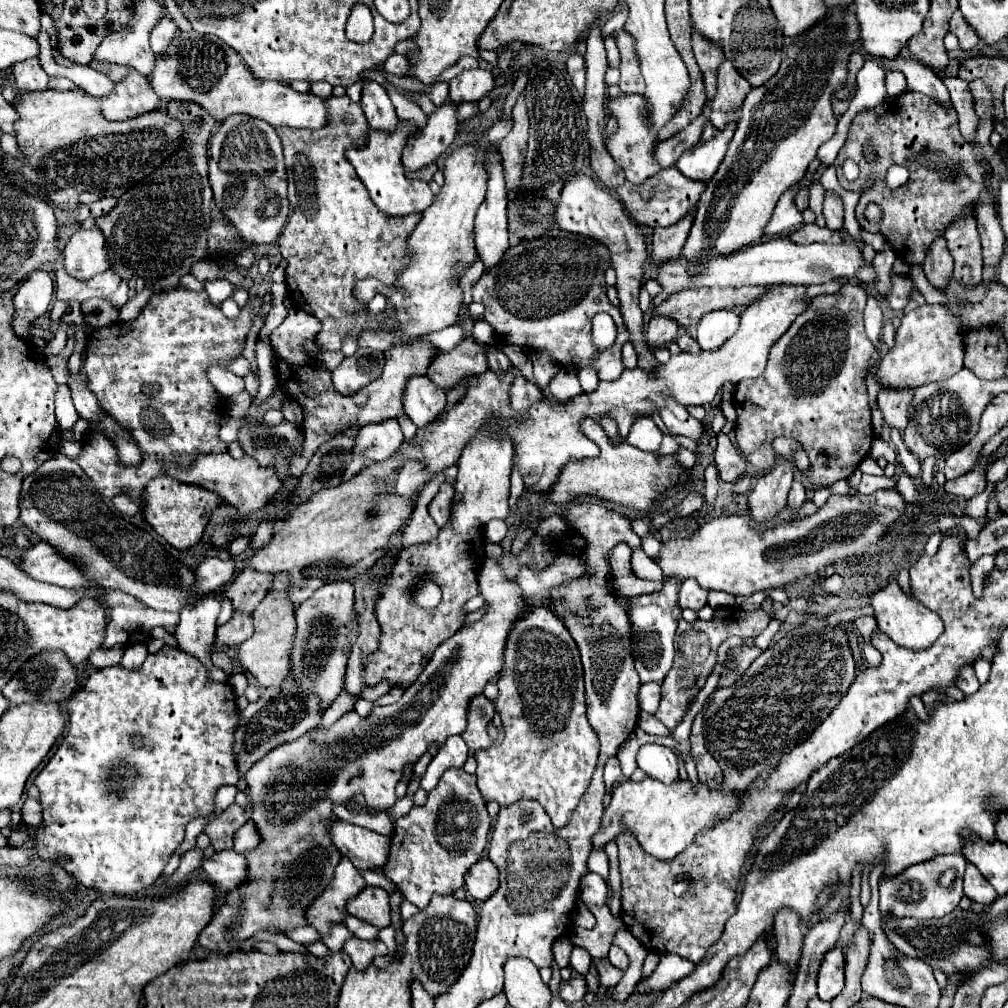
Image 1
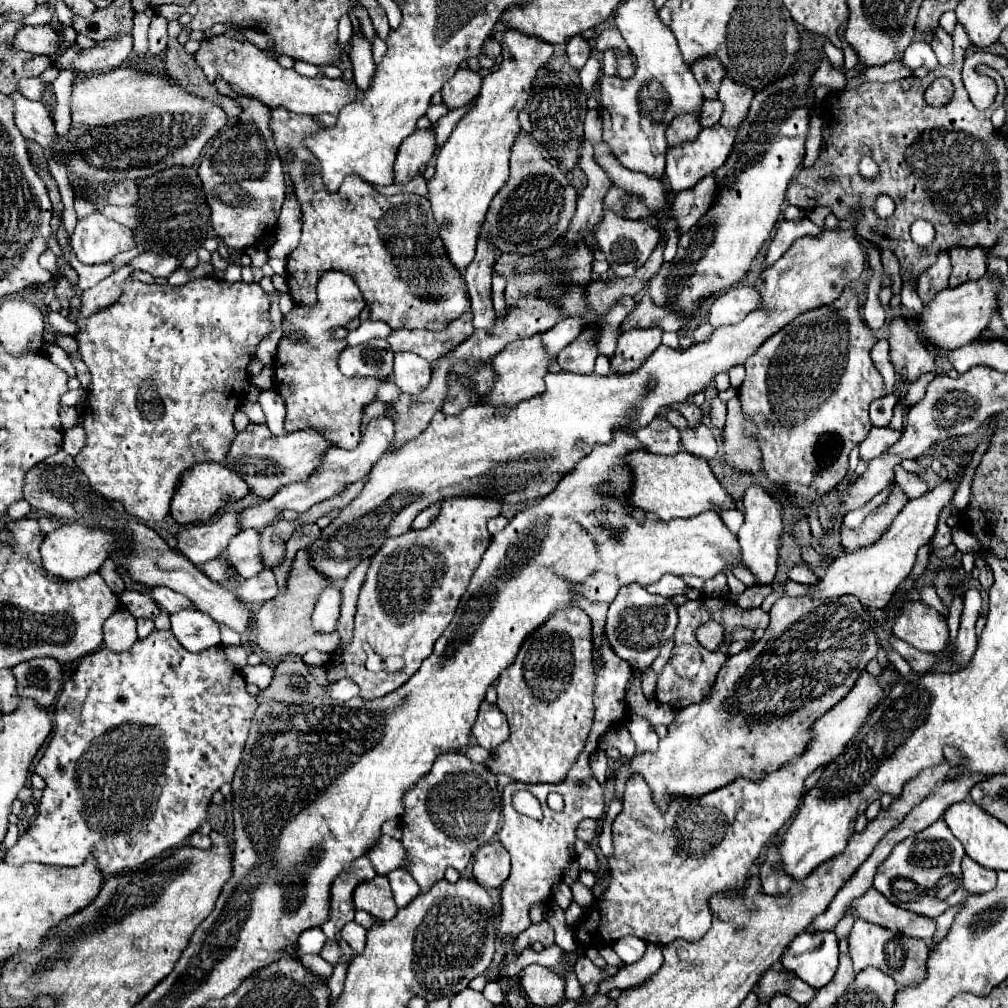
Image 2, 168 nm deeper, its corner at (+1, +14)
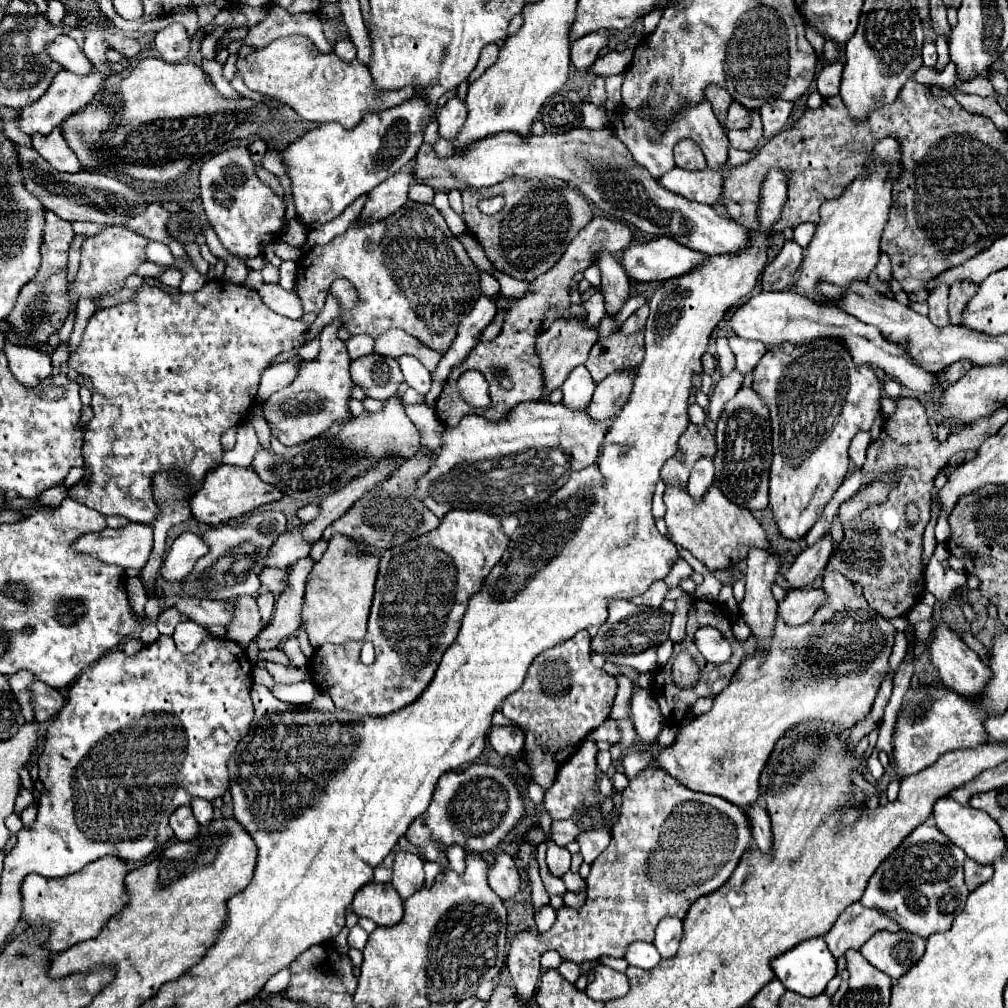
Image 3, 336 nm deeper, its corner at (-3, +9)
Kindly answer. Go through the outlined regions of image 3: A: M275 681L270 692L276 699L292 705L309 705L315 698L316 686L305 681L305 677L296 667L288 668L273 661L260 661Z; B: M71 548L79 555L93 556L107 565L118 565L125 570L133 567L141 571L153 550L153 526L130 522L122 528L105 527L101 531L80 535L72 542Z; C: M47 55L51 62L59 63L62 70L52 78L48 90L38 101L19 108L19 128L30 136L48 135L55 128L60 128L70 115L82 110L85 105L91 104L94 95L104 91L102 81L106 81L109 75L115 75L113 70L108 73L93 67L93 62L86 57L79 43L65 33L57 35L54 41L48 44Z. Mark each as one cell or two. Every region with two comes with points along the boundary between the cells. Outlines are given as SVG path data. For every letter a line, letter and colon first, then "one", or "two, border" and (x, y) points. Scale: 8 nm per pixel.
A: two, border (304, 680), (290, 683), (275, 682)
B: one
C: two, border (93, 67), (86, 74), (78, 74), (72, 70), (62, 68)

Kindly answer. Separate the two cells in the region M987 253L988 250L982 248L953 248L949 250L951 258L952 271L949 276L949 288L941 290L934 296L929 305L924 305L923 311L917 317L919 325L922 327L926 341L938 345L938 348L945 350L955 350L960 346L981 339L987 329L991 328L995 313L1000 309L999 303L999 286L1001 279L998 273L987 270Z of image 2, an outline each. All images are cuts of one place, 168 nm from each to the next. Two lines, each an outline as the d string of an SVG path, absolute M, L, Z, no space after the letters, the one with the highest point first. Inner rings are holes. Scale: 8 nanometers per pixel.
M953 248L949 250L952 271L949 276L949 287L956 288L987 274L987 253L982 248Z
M987 270L987 274L978 280L964 282L956 288L941 290L929 305L924 305L923 311L917 317L926 335L926 341L938 345L938 348L955 350L973 340L981 339L981 334L991 328L994 315L1000 309L1000 285L998 273Z

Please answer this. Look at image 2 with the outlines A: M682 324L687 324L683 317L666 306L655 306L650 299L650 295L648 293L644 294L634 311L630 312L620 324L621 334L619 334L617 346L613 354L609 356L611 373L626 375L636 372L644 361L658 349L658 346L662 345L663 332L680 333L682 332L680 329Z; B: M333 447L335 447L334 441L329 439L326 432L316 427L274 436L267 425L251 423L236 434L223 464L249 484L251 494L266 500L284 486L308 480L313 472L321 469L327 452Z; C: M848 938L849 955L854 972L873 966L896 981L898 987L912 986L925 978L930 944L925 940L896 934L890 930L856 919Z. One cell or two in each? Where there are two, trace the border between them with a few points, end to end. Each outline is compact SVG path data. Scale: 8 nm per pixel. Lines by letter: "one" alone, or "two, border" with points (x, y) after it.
A: two, border (663, 331), (658, 327), (650, 327), (628, 329), (621, 333)
B: one
C: one

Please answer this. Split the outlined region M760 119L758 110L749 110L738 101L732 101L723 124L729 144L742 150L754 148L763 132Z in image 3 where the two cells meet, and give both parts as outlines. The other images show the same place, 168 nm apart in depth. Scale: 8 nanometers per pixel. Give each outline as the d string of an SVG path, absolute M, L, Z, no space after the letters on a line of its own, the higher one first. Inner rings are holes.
M732 101L727 111L725 124L723 124L725 132L734 129L742 130L749 125L750 110L743 105L740 105L738 101Z
M756 109L750 110L750 125L745 129L734 129L725 132L728 137L729 144L736 149L751 150L757 144L762 136L763 128L760 121L760 113Z

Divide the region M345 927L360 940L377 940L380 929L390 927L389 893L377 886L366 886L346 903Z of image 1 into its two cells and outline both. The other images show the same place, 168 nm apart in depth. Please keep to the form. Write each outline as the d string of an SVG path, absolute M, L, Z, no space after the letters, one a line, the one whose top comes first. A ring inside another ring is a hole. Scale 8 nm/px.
M366 886L346 903L346 914L351 914L382 929L390 927L391 909L389 893L377 886Z
M351 914L343 915L343 922L345 927L354 934L354 937L360 938L360 940L372 941L378 939L380 929L373 926L373 924L363 922L363 920L359 920Z

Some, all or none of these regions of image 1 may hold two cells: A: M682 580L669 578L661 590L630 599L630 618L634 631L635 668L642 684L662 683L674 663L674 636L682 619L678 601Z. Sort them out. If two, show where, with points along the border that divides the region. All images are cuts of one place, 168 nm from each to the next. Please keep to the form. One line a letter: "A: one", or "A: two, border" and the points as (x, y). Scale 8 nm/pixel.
A: one

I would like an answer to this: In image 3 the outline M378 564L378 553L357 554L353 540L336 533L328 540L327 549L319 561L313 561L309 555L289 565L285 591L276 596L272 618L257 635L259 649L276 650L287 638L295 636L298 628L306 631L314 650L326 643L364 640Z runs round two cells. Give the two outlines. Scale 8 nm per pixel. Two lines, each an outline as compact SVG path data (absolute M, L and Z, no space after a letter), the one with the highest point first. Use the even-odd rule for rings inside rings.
M336 533L328 540L326 551L307 577L300 626L316 650L326 643L342 644L364 640L378 574L378 553L357 554L353 540Z
M309 555L289 565L285 591L276 596L272 618L257 635L260 650L276 650L287 638L295 636L300 626L307 577L314 562Z

